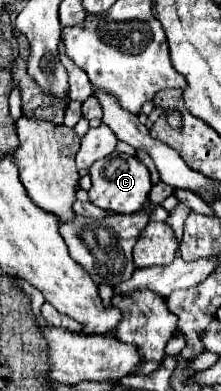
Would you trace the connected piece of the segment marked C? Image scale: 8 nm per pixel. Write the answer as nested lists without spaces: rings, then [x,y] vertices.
[[[113,151],[109,157],[103,157],[101,161],[95,161],[95,165],[89,169],[91,175],[91,189],[89,189],[89,201],[105,211],[115,213],[135,213],[143,207],[147,201],[147,195],[151,191],[151,179],[149,169],[133,155],[117,153]]]

